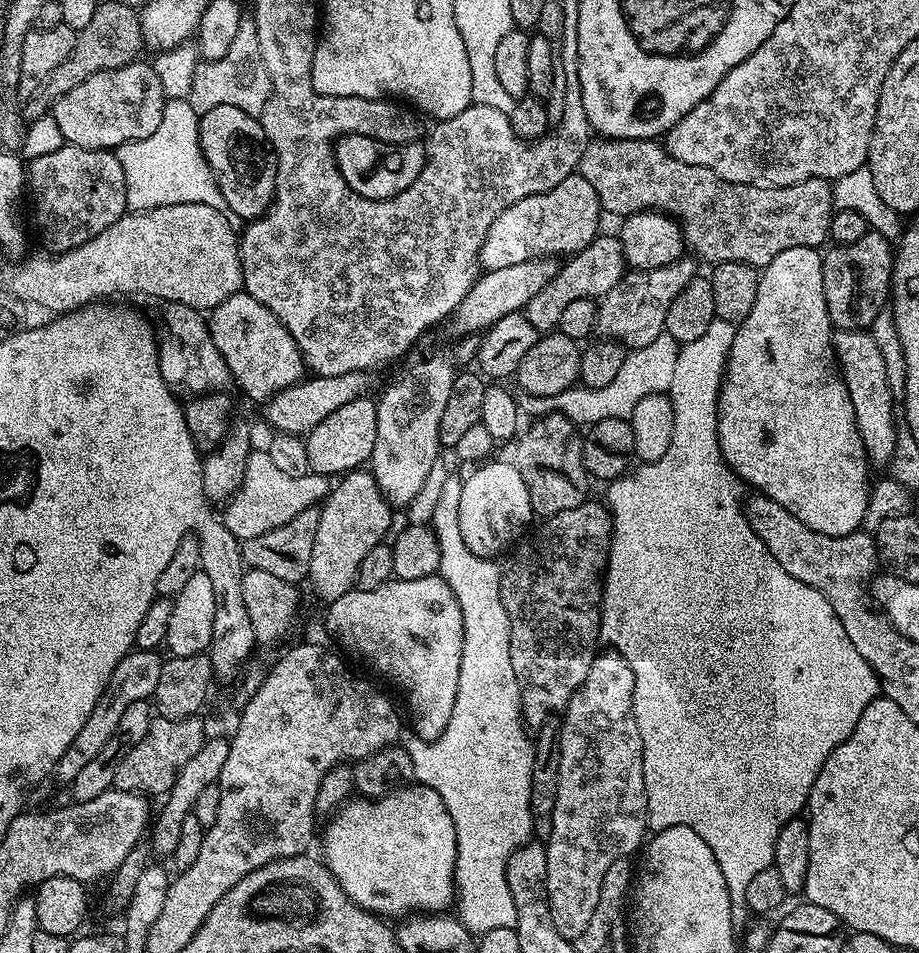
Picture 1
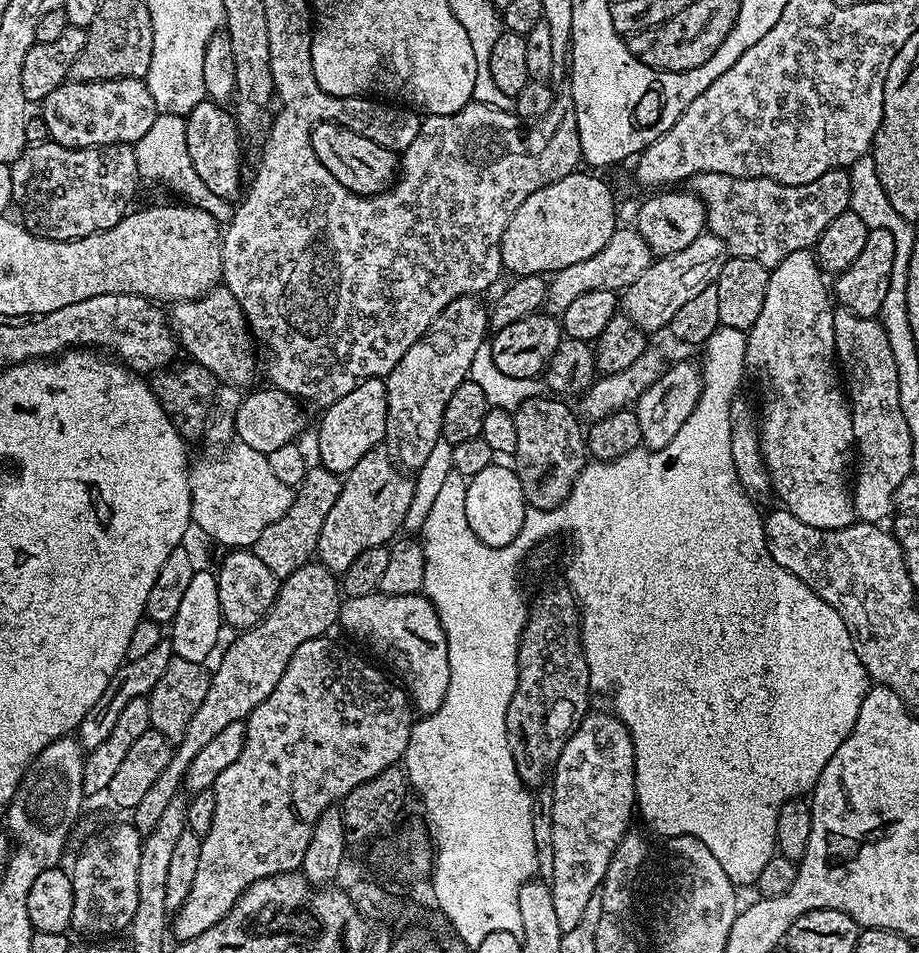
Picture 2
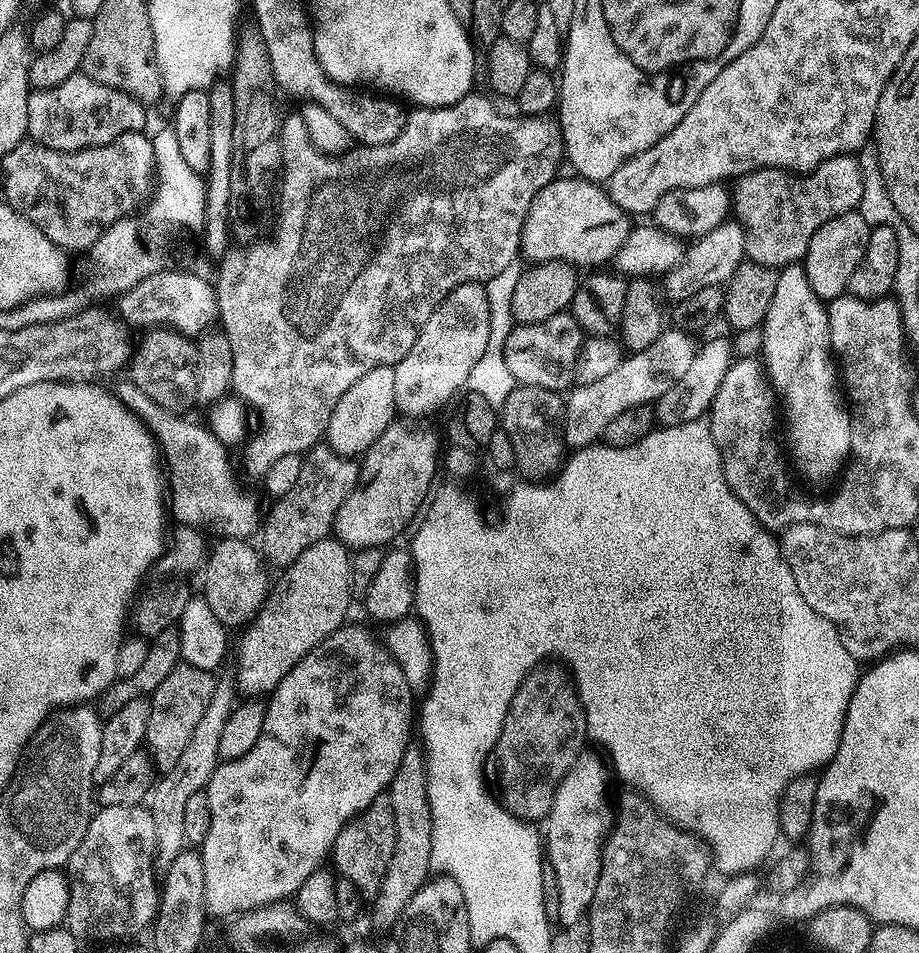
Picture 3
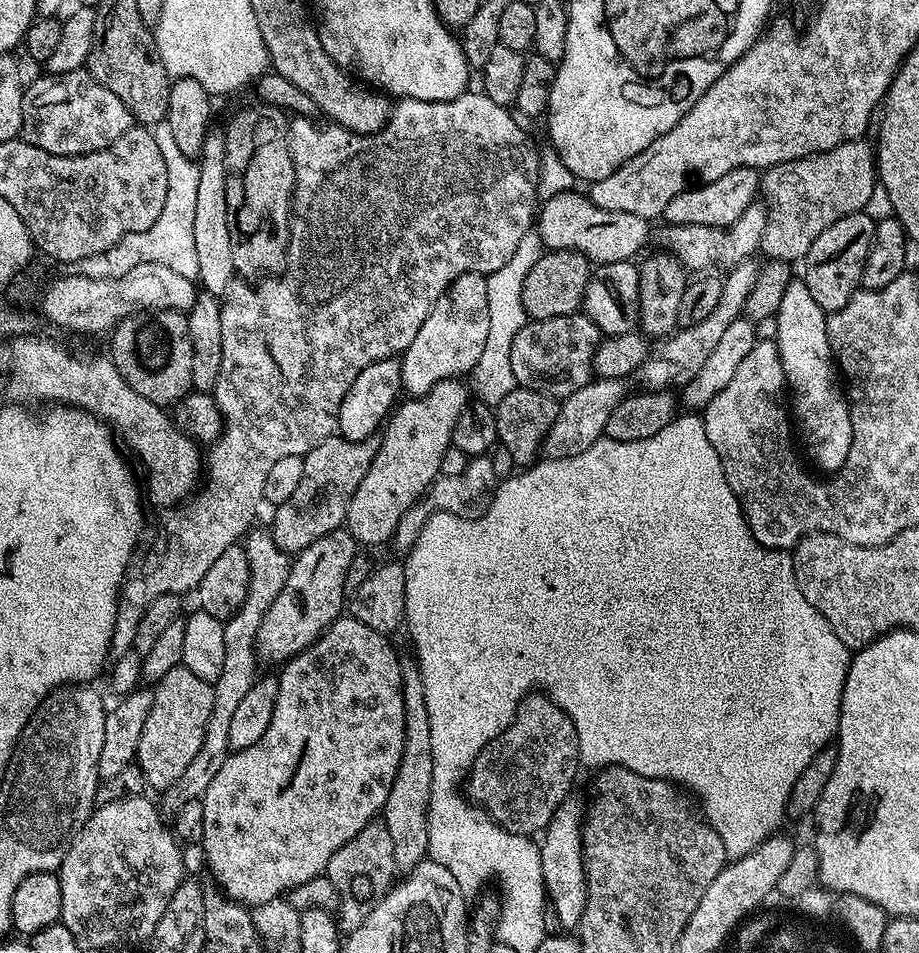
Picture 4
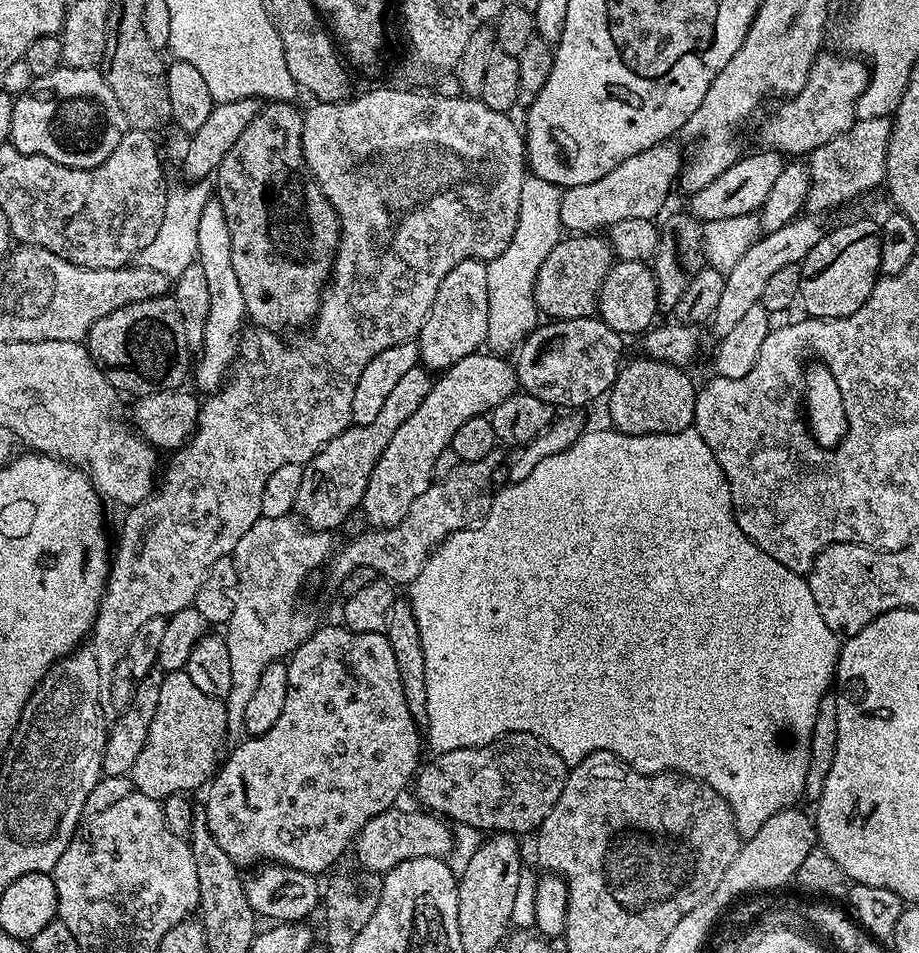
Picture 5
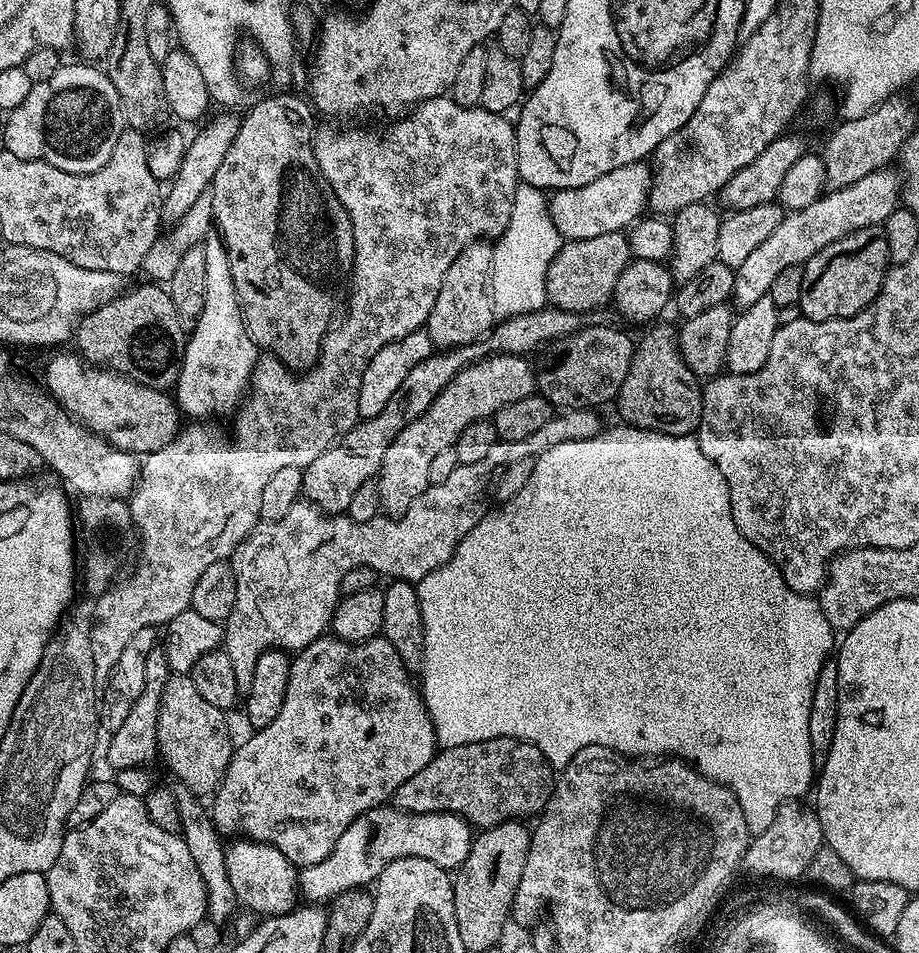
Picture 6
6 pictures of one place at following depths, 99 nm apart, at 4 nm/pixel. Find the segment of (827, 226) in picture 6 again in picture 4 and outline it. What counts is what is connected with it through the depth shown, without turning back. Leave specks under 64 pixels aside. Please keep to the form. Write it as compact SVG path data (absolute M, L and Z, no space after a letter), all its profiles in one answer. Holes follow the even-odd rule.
M749 258L733 263L728 269L730 269L728 276L723 277L722 299L718 301L718 306L714 306L714 311L705 320L698 322L698 326L674 331L649 351L638 371L638 378L644 383L641 385L645 389L672 390L675 389L675 384L677 386L689 384L694 374L698 374L698 370L706 366L706 358L714 354L714 346L718 346L718 341L722 338L722 333L729 328L730 322L741 319L746 306L746 297L750 295L750 286L754 286L754 278L758 278L760 273L760 264L755 259Z

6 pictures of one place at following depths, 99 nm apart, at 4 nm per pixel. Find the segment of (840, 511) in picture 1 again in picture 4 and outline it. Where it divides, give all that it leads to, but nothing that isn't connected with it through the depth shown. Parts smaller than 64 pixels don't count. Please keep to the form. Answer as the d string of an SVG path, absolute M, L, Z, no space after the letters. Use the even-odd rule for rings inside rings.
M794 278L790 286L786 288L786 294L782 297L782 306L778 306L775 315L778 322L776 331L776 349L782 362L784 379L787 391L790 393L790 408L794 413L794 420L797 425L804 427L804 432L808 435L808 456L807 459L817 464L821 468L819 471L824 474L837 472L846 462L850 454L852 445L852 410L850 401L846 395L846 388L839 379L832 377L834 372L834 357L832 347L828 341L828 316L814 302L814 297L810 295L810 290L804 285L803 279Z

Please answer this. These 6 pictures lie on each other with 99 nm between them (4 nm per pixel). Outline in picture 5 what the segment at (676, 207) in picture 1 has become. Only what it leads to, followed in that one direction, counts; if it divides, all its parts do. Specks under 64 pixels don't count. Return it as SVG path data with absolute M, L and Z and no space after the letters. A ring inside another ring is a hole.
M889 117L857 120L842 134L830 138L826 146L809 152L806 167L809 176L809 192L806 208L809 213L821 214L831 208L840 208L851 200L859 198L863 192L885 183L886 150L892 133L892 120Z

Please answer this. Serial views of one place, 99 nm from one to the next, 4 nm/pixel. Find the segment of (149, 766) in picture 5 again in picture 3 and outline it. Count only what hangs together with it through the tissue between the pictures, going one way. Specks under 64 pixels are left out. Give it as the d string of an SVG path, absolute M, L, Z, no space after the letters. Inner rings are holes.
M183 662L170 670L169 676L150 693L150 722L146 726L146 751L152 758L155 771L163 774L174 770L174 762L185 746L190 742L202 714L206 714L206 706L210 706L210 698L216 689L217 677L206 670L198 670L198 666L190 666Z

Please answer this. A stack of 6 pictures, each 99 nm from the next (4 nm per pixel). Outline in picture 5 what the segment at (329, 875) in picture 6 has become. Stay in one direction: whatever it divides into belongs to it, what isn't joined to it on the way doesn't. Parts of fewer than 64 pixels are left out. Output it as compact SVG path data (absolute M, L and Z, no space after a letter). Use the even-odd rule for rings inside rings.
M389 810L372 816L354 841L354 853L367 871L383 874L410 858L427 856L447 857L452 851L454 832L439 815L420 812Z

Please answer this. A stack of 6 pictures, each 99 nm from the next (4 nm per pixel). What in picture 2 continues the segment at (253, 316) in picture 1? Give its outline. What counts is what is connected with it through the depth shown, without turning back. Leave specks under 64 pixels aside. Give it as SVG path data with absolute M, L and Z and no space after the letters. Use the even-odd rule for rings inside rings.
M217 286L205 296L173 303L171 308L170 323L179 347L183 351L185 348L195 363L213 372L220 384L232 384L238 389L248 390L257 383L256 356L252 353L254 340L248 321L244 319L244 311L228 288Z

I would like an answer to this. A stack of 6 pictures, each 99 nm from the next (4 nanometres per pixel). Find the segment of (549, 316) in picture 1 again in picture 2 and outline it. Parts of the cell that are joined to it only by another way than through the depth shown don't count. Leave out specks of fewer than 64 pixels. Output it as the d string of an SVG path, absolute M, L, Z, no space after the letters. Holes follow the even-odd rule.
M617 227L610 242L606 242L606 246L602 246L602 250L594 254L594 258L574 262L574 266L566 266L548 280L547 311L557 318L563 317L566 306L571 306L579 296L588 293L589 290L610 290L619 293L637 281L653 261L650 246L646 246L642 234L638 234L635 227Z

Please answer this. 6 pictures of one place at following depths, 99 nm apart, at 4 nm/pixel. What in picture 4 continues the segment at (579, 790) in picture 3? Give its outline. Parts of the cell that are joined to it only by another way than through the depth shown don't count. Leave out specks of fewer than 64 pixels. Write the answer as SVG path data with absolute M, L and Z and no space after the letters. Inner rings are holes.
M575 798L565 800L558 806L554 818L544 829L542 839L539 841L546 900L549 905L552 905L566 930L579 929L582 910L586 910L588 879L584 869L584 847L582 846L585 815L585 809Z

